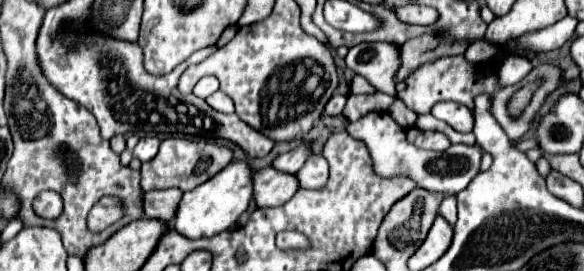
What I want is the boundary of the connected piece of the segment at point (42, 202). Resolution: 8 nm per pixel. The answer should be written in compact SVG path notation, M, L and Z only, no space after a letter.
M42 192L34 202L34 210L46 218L56 218L62 212L62 200L56 192Z

